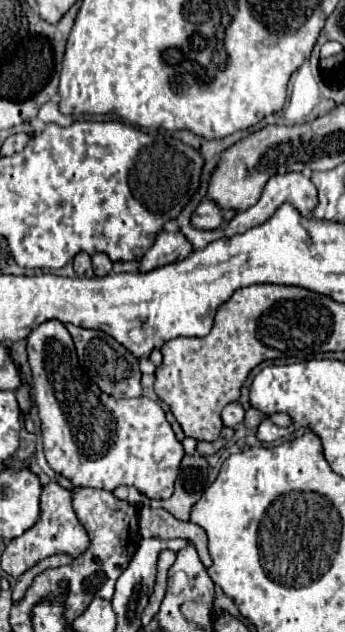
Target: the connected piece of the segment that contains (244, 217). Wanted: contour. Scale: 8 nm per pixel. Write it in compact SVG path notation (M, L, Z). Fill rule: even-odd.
M287 172L271 176L271 180L265 184L261 192L259 202L249 210L239 212L227 224L225 236L243 234L253 226L263 224L285 202L295 206L303 216L311 216L311 210L317 204L317 188L313 186L311 178L305 176L303 172Z

